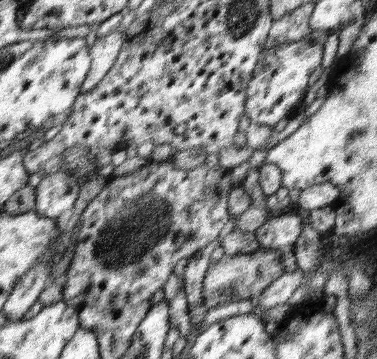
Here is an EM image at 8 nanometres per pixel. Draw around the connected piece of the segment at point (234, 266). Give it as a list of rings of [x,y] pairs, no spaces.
[[[262,248],[251,254],[227,256],[224,254],[216,263],[210,263],[202,286],[202,303],[206,309],[234,303],[240,299],[252,299],[260,295],[272,281],[284,273],[280,251]]]

